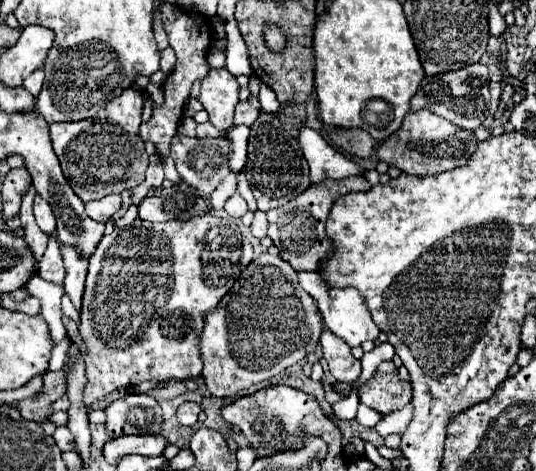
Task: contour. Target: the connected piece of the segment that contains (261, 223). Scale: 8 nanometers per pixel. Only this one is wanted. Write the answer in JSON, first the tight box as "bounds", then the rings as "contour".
{"bounds":[251,210,267,238],"contour":[[[261,210],[255,212],[251,230],[253,230],[253,236],[257,236],[257,238],[265,238],[267,236],[267,216],[265,216],[265,212],[261,212]]]}

